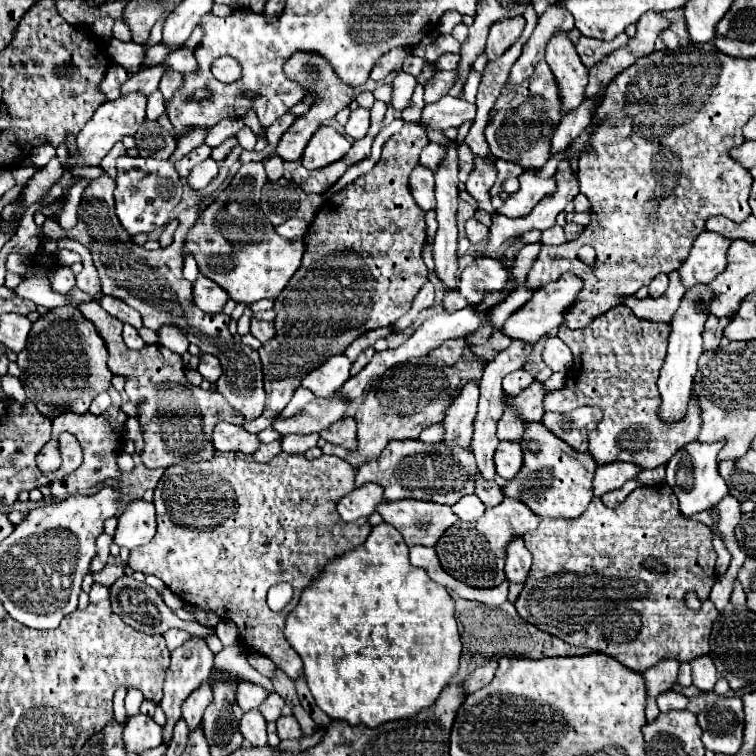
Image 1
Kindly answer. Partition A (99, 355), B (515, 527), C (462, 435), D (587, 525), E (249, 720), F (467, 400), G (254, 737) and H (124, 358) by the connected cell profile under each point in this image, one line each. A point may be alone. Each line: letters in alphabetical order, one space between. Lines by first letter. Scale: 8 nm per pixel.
A
B
C F
D
E G
H

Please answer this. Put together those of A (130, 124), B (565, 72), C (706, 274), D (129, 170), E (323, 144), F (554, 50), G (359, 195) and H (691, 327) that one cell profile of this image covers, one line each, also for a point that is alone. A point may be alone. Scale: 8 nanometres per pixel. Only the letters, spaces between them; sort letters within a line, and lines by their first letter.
A
B F
C
D
E
G
H

